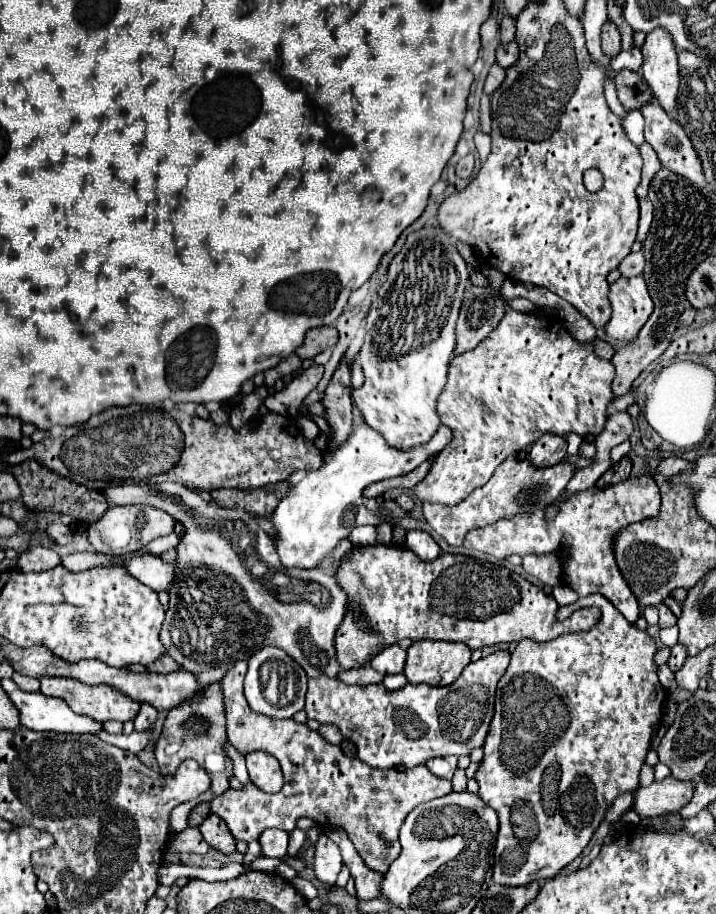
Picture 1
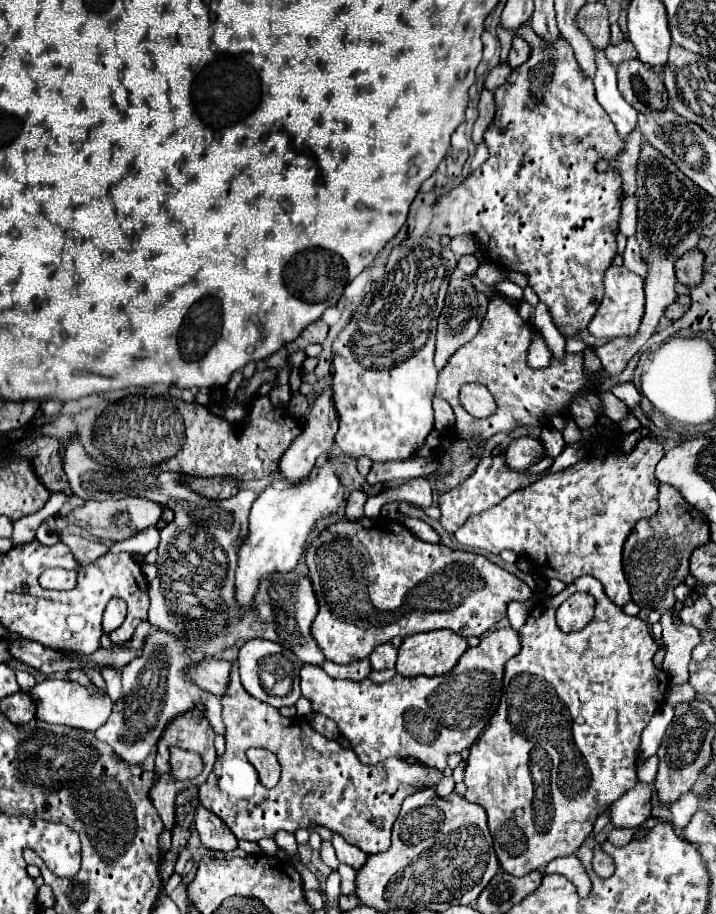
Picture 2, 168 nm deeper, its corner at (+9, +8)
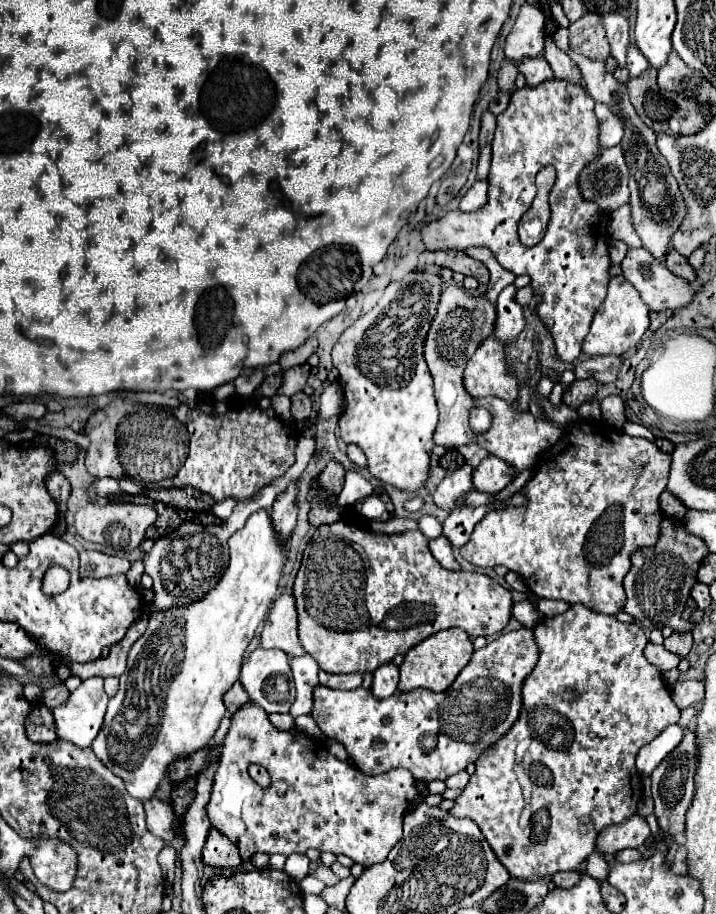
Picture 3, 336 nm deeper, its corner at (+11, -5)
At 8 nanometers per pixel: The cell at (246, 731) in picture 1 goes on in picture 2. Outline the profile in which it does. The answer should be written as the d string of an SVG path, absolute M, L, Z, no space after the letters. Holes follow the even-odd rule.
M233 663L229 689L221 697L221 703L223 703L223 721L227 727L225 753L217 757L211 775L199 787L199 801L205 809L213 811L219 819L225 821L237 839L259 841L263 837L275 837L277 831L295 833L297 829L327 827L331 833L341 835L347 843L359 847L361 851L369 855L381 853L381 851L387 851L391 845L391 827L401 811L403 799L425 787L435 787L443 779L441 771L435 771L433 767L427 767L421 763L409 763L399 757L385 759L377 765L361 763L353 749L345 749L337 741L331 741L319 735L305 719L283 717L279 715L275 707L247 695L247 691L243 689L239 681L237 663ZM249 747L263 747L277 755L281 763L281 779L273 789L267 789L261 785L255 767L247 761L245 751Z

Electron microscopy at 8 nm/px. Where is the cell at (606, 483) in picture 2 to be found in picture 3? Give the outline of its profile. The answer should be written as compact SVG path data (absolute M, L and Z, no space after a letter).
M597 420L597 422L577 422L573 424L567 432L567 436L563 436L559 440L559 444L555 444L551 450L543 452L543 456L539 458L537 462L537 468L535 468L535 478L523 488L523 492L527 494L529 498L529 504L525 508L511 508L511 510L499 510L499 512L489 512L481 522L475 524L473 528L473 534L469 538L469 542L465 546L459 548L461 556L465 560L469 560L471 564L475 566L481 566L481 568L495 568L499 564L507 566L509 570L517 572L529 588L533 588L533 592L539 596L539 598L551 598L551 600L563 600L567 604L575 604L575 602L581 602L585 606L589 606L591 610L597 610L597 612L603 612L603 614L617 614L623 610L625 606L625 592L623 592L623 578L625 574L629 572L629 558L633 554L633 550L641 548L641 546L653 546L659 538L659 522L661 522L661 508L659 508L659 496L661 492L665 490L665 484L667 484L667 476L669 476L669 466L671 466L671 454L667 452L661 452L651 440L645 440L645 438L631 438L631 436L621 436L623 432L615 430L613 426L609 426L605 420Z

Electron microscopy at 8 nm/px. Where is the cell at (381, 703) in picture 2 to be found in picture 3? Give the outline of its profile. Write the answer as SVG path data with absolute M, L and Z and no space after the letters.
M519 628L501 634L485 648L475 650L471 658L445 692L411 690L379 700L365 688L333 690L317 684L313 688L311 716L325 736L345 746L363 774L377 776L391 768L407 768L417 780L445 782L475 762L517 720L521 680L537 664L533 630Z

